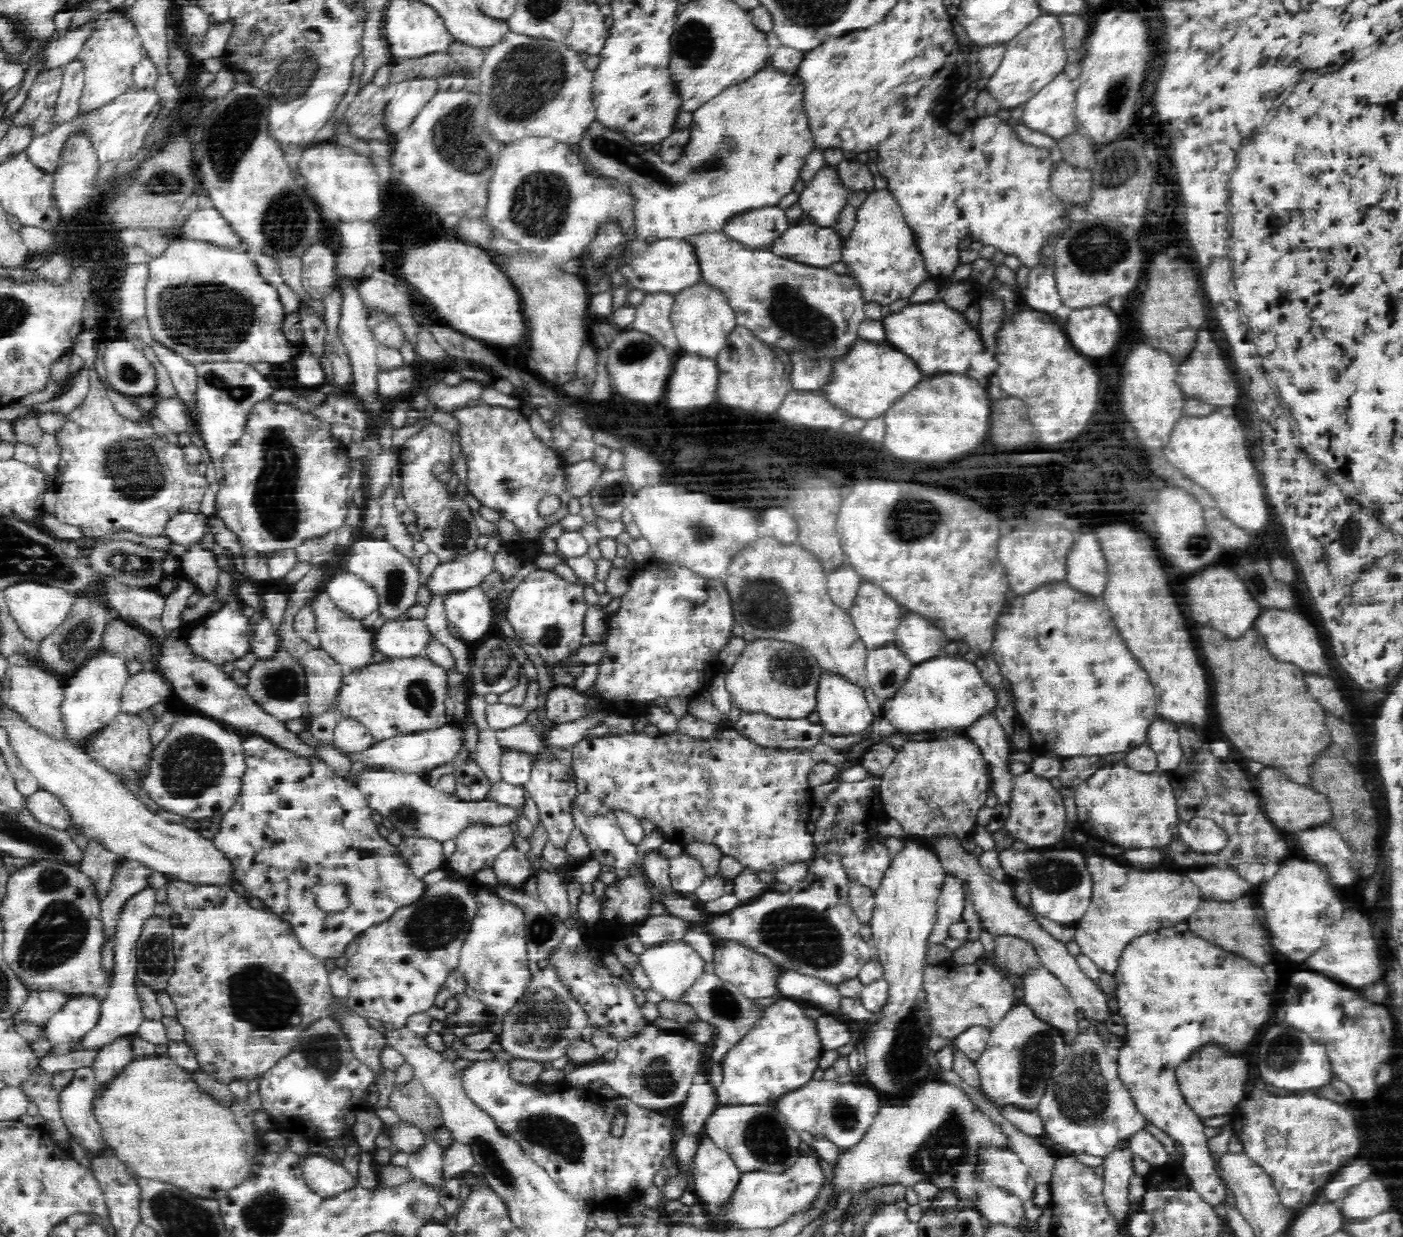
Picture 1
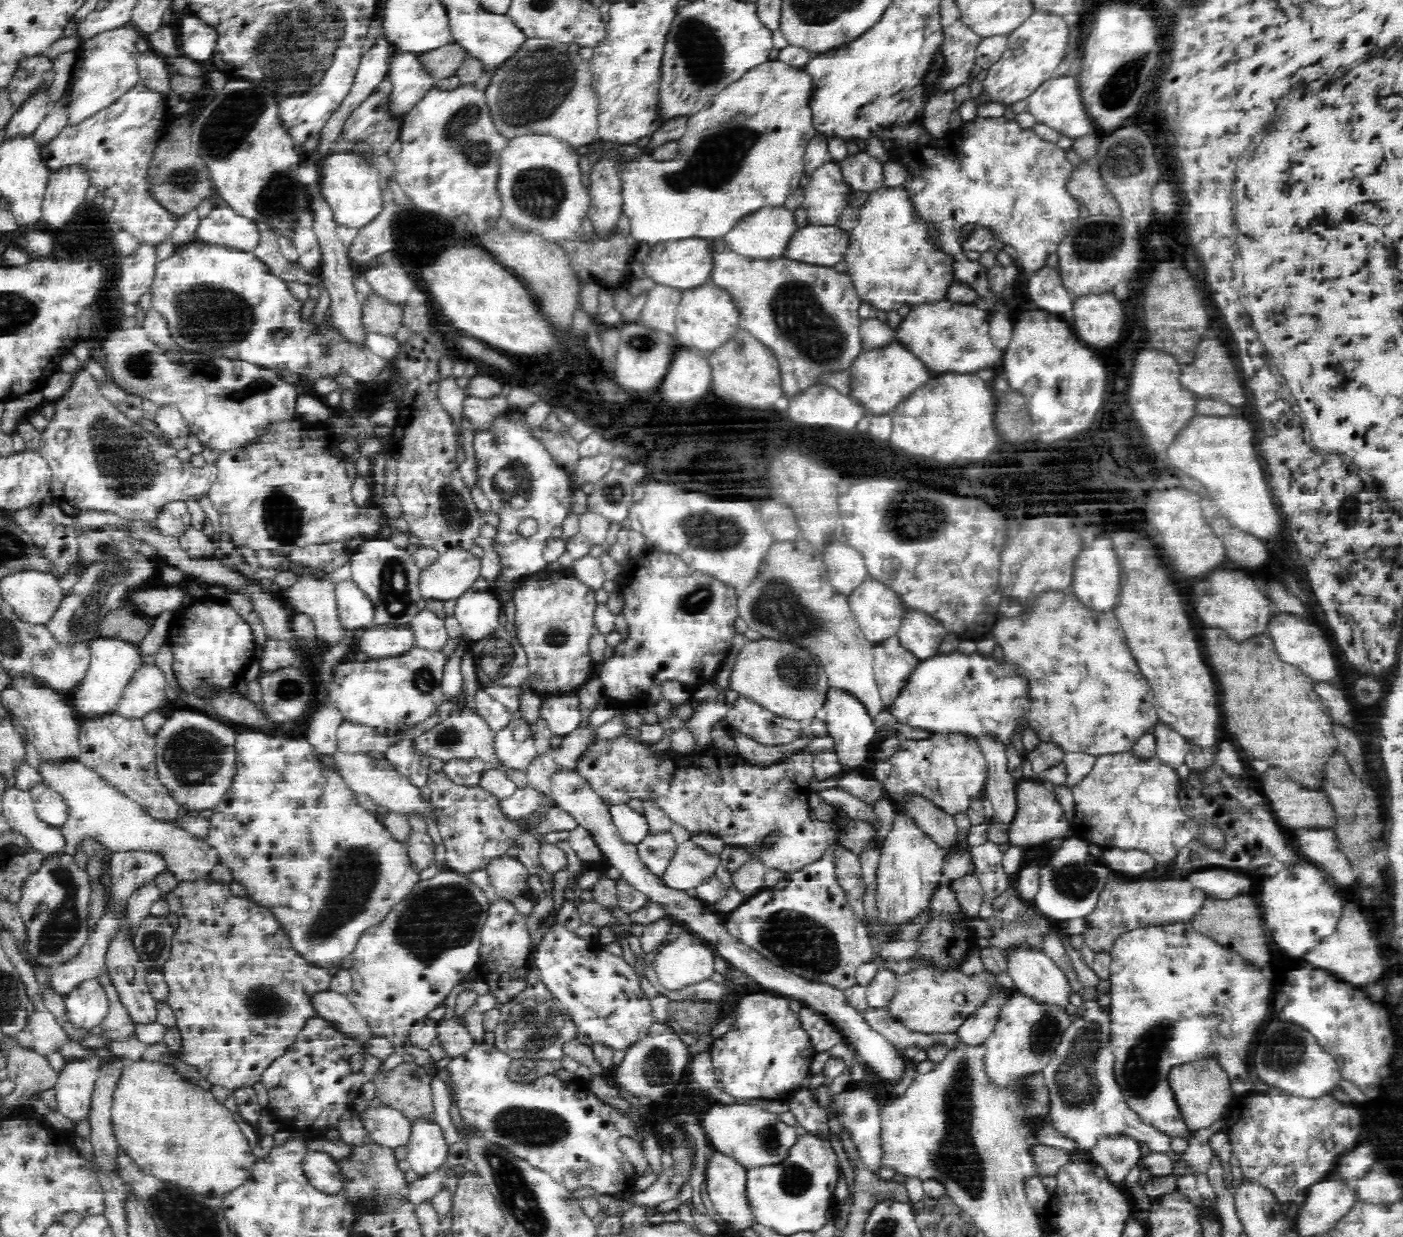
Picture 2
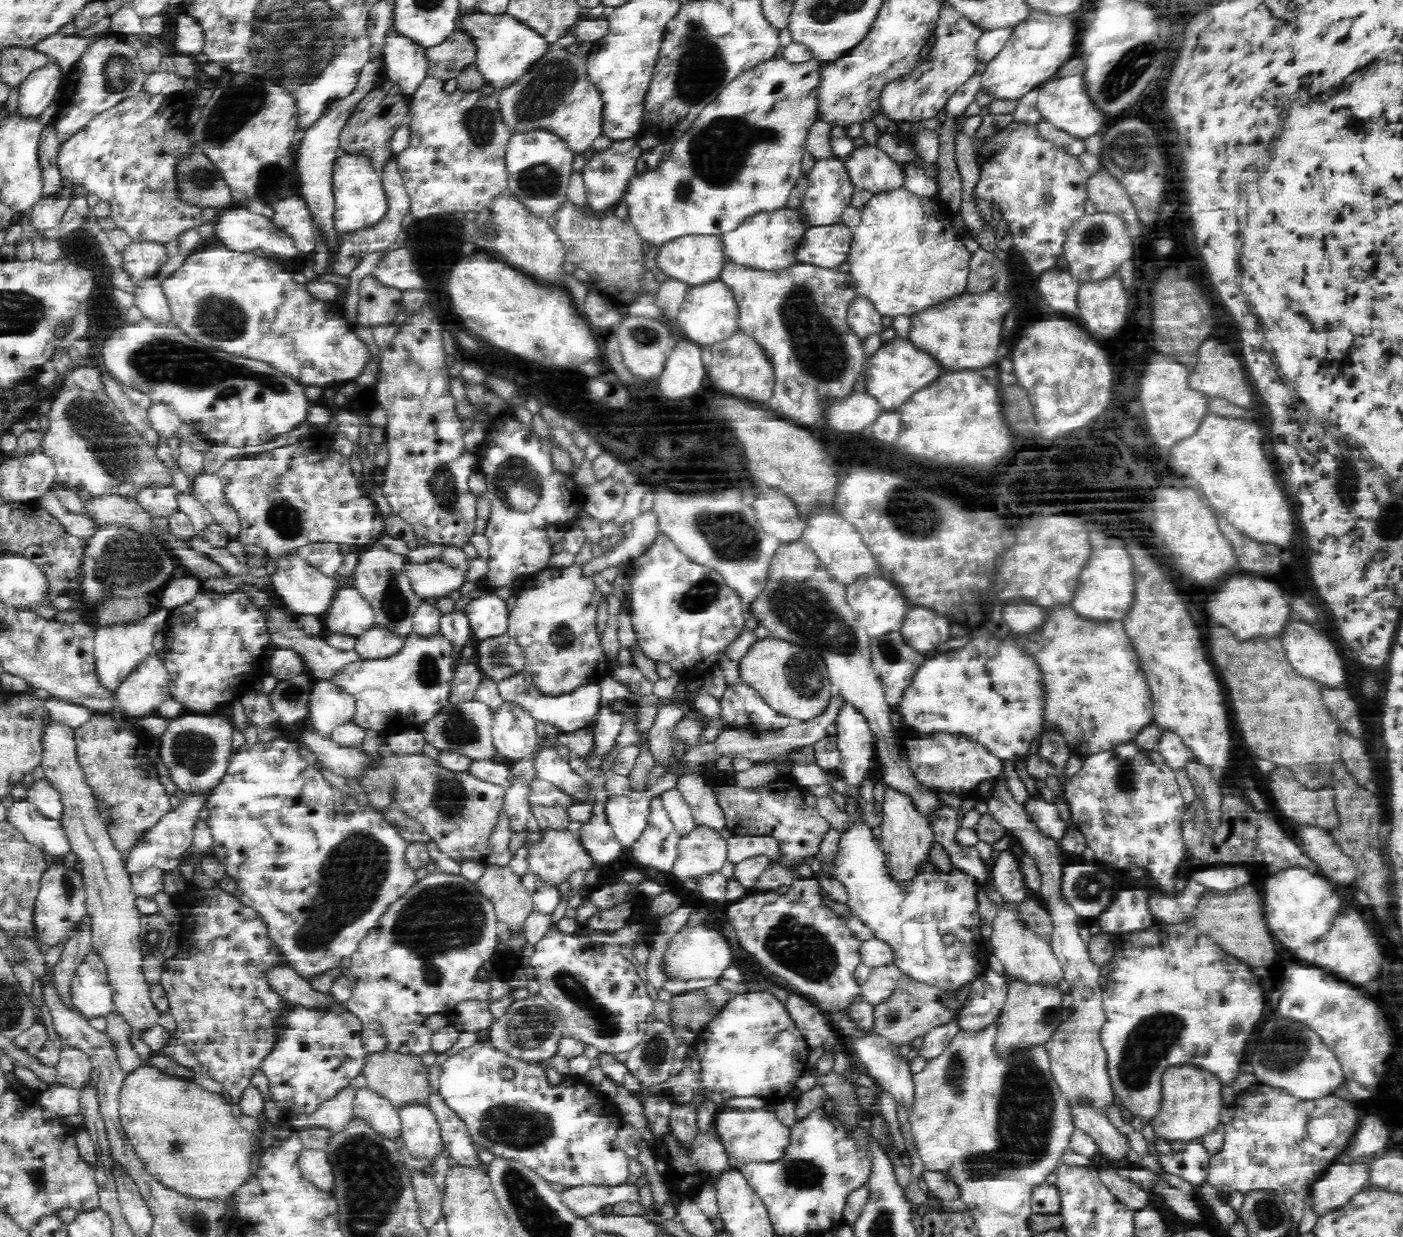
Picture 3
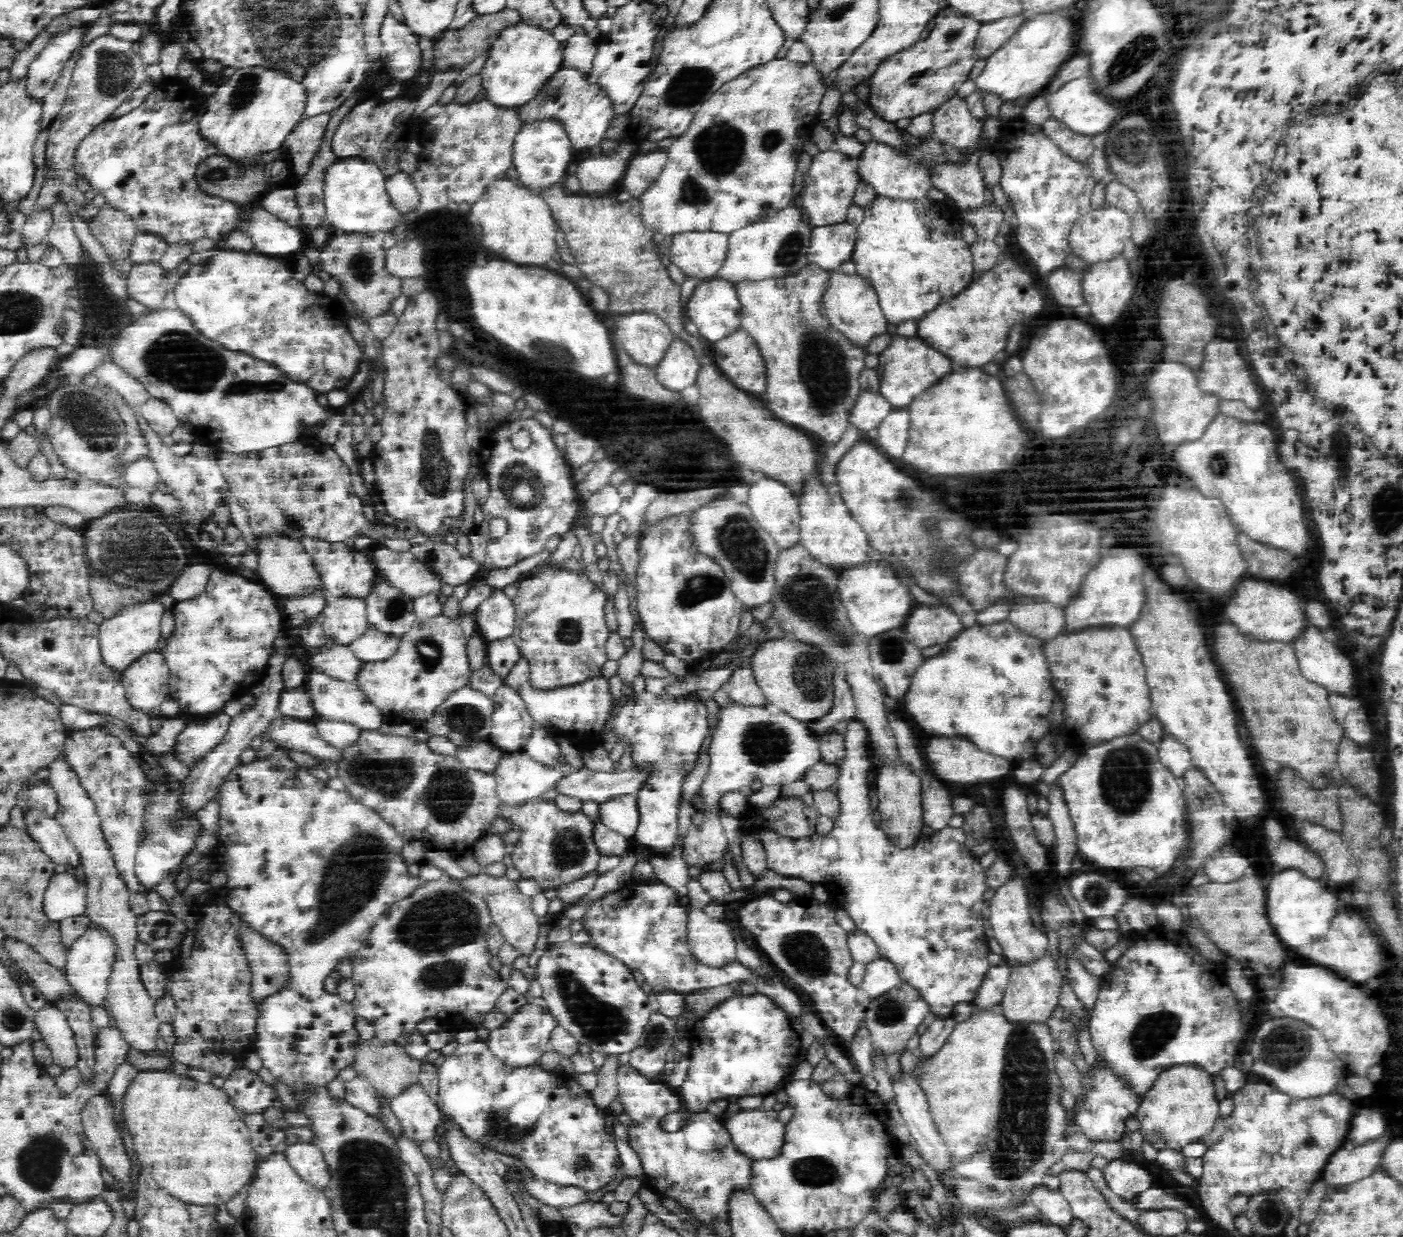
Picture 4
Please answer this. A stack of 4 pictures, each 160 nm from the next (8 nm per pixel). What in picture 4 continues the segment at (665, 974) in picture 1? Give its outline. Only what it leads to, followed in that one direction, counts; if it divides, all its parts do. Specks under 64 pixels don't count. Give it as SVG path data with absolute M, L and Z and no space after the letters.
M703 909L688 911L688 945L696 959L722 967L737 959L733 930L722 920L710 918Z

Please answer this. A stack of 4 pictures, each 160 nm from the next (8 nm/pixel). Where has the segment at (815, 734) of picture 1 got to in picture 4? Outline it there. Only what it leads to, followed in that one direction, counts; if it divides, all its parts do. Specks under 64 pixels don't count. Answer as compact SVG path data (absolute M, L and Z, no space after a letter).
M752 658L739 662L731 675L722 682L722 686L715 690L713 697L719 707L730 701L743 705L768 705L757 685L752 662Z

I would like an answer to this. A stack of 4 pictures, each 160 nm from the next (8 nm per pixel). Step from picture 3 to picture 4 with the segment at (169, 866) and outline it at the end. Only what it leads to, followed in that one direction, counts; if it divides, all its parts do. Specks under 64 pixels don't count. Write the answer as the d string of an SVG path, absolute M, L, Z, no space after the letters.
M282 648L282 650L276 650L270 656L265 674L260 680L263 693L258 698L255 698L254 704L250 709L242 710L240 714L231 718L227 733L222 737L222 740L214 748L211 748L210 752L198 757L189 769L189 776L184 780L186 781L186 786L184 786L185 794L183 795L184 805L186 805L188 813L197 812L217 797L222 781L232 772L234 767L242 763L240 757L238 757L242 754L242 750L267 727L269 722L274 720L274 717L280 715L278 710L280 694L286 689L284 677L282 677L282 668L284 668L286 660L289 660L290 655L291 651Z

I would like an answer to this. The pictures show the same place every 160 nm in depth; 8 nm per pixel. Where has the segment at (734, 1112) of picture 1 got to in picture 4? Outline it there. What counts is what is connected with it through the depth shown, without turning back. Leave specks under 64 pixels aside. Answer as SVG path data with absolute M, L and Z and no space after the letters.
M759 1106L740 1110L723 1120L736 1147L746 1156L757 1160L779 1155L785 1140L786 1125L778 1116L778 1108L765 1110Z

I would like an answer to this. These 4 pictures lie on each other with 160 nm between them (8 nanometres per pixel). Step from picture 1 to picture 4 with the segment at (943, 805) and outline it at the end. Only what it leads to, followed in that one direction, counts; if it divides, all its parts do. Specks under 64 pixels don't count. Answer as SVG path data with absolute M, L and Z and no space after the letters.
M932 738L926 742L926 756L932 773L936 775L944 784L978 784L978 782L990 783L988 780L1009 779L1010 772L1015 767L1003 756L994 756L993 754L982 752L976 748L976 745L968 739L954 738Z

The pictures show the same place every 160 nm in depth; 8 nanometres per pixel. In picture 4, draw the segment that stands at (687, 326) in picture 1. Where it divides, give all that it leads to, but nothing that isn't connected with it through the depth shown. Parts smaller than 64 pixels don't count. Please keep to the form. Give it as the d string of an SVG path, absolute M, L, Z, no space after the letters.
M718 279L701 281L686 302L686 307L687 318L696 323L700 336L711 344L730 336L741 326L741 304L738 300L736 286L732 283Z

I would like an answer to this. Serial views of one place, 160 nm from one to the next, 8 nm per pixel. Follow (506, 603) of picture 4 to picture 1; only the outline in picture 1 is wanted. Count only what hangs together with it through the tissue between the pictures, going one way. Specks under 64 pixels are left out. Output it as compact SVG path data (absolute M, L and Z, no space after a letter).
M479 586L444 599L447 619L457 627L462 641L476 642L492 632L493 601Z

